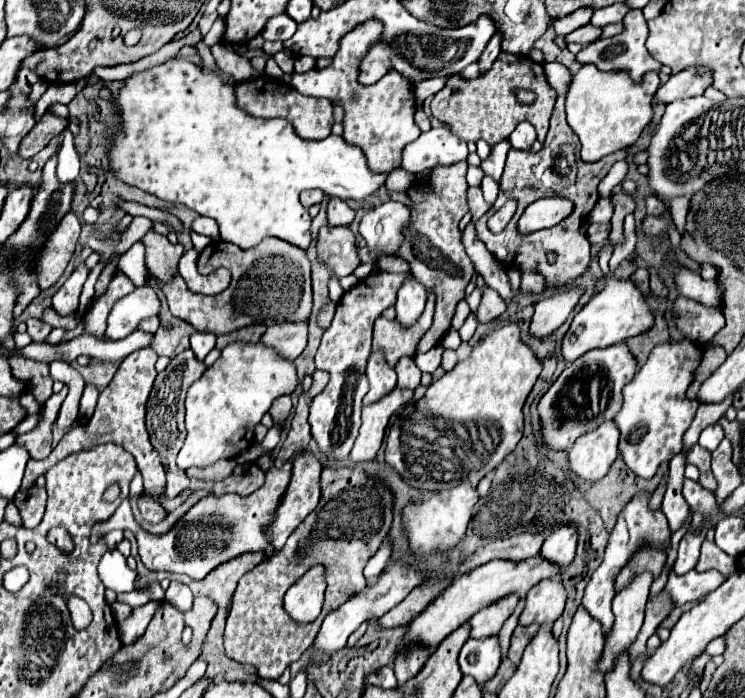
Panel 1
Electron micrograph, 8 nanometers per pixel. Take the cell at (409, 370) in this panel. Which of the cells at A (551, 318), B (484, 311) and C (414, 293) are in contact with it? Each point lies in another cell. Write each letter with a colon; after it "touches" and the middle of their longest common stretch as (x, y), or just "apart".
A: apart
B: apart
C: apart

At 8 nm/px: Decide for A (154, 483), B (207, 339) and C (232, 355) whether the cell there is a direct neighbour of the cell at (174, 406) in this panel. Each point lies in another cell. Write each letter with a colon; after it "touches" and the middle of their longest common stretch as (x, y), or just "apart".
A: touches (149, 437)
B: touches (195, 355)
C: touches (184, 422)

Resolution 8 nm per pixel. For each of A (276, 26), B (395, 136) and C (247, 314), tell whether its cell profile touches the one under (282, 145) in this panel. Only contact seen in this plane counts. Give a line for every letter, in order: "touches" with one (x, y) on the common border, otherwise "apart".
A: apart
B: touches (364, 155)
C: touches (261, 241)

